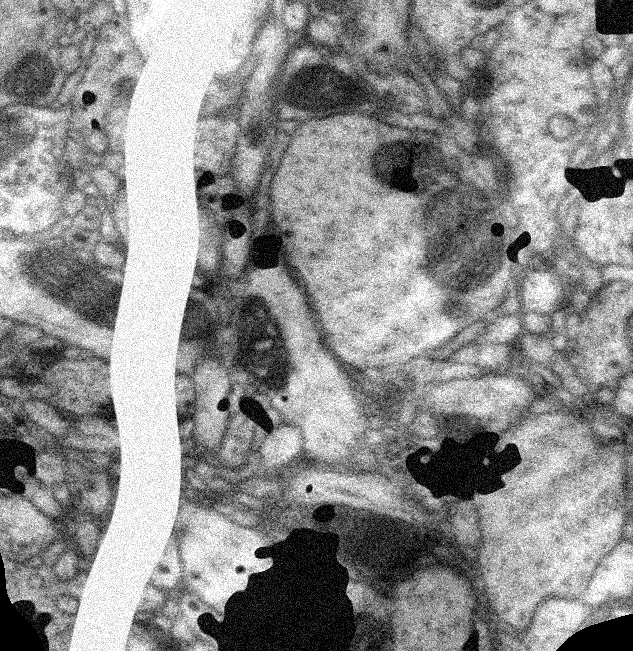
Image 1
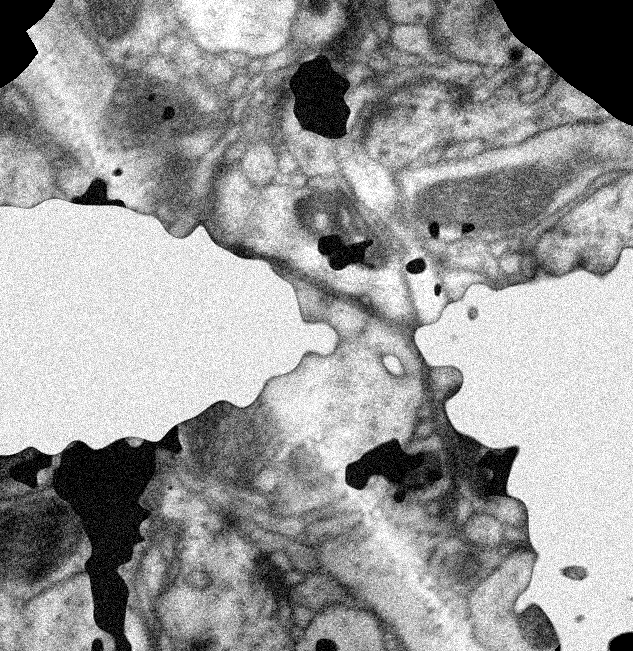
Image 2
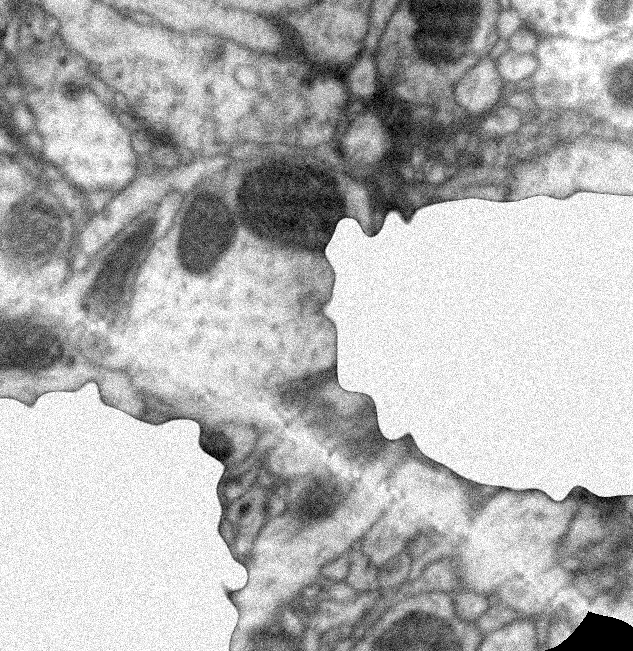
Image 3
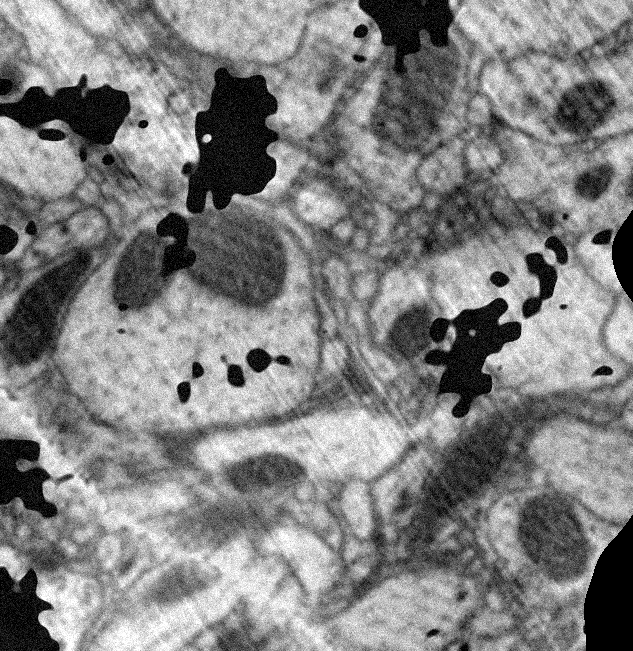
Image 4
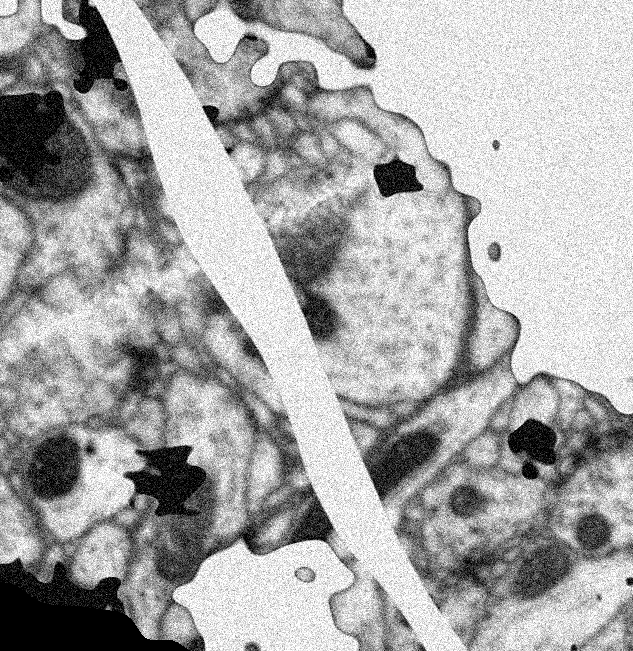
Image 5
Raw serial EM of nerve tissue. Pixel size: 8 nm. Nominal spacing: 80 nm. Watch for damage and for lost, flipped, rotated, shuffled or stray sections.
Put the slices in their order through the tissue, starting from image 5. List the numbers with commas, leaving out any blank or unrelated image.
5, 2, 1, 4, 3

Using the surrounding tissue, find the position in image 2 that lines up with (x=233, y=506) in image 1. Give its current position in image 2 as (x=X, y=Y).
(x=279, y=72)

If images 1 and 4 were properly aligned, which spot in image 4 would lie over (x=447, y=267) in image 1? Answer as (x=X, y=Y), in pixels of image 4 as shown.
(x=253, y=281)

